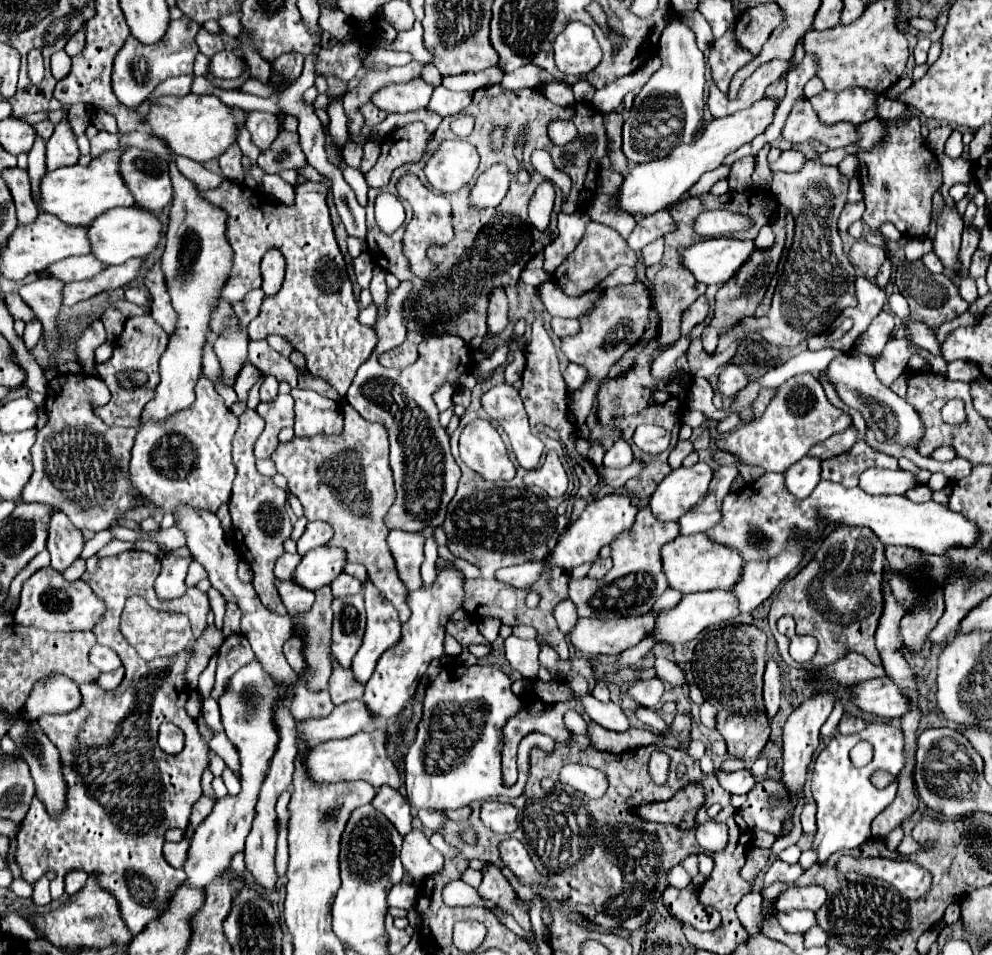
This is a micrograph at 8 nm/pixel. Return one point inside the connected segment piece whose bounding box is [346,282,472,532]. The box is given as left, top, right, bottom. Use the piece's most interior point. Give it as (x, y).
(425, 473)

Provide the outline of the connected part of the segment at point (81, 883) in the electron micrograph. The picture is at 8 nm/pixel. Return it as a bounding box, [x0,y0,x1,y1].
[66,870,88,896]

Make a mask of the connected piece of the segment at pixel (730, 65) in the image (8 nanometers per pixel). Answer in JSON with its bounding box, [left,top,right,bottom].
[708,24,752,94]

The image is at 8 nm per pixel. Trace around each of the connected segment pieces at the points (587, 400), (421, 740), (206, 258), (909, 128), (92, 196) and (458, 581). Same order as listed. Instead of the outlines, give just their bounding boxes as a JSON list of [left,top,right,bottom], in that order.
[[562,282,650,428],[404,664,556,810],[140,162,232,424],[856,98,942,237],[38,152,134,226],[362,568,462,724]]

